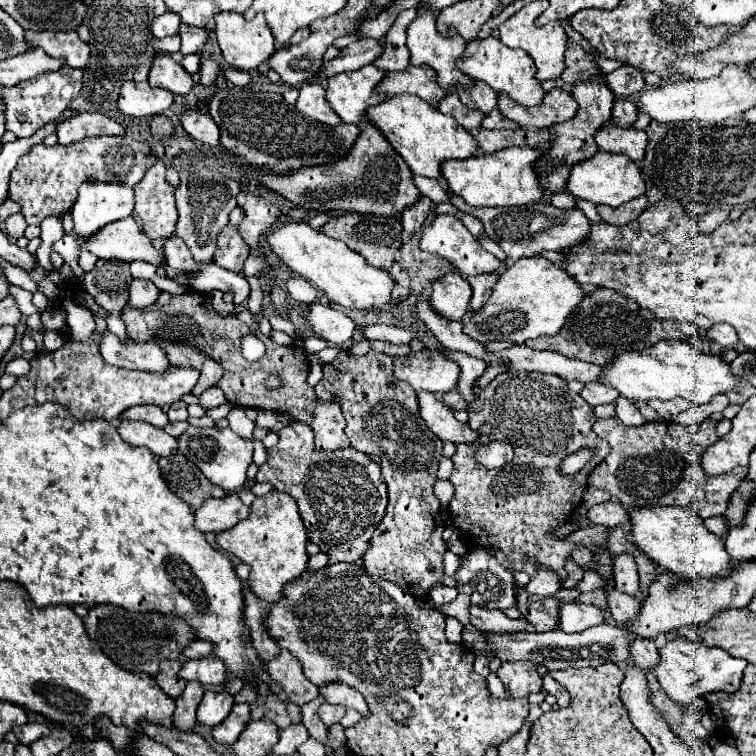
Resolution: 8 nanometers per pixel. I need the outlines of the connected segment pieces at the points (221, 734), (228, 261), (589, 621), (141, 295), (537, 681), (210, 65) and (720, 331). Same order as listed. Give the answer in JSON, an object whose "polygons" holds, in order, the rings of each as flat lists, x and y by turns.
{"polygons":[[[236,704,232,708,232,712,228,714,228,718,224,722,220,722,218,726,212,728,212,738,218,744,230,746,240,736,240,732,244,730,246,722,250,720,248,714,250,714,250,706,248,704]],[[224,226,216,240,214,262,232,272,242,272,244,260,248,258,248,244,242,240,236,226]],[[562,604,560,606,560,616,558,616,558,628,562,632,582,632,586,628,598,626,604,622,604,612,590,606,590,604]],[[134,280,130,286,130,306,132,308,148,308,152,306,160,296,160,288,154,282,148,280]],[[502,662,496,674,512,698,528,698,528,694,542,688,542,678,532,662]],[[204,58,202,64,200,64,200,82,202,82,204,86,208,86,208,84,216,82,216,76,218,76,218,74,220,74,218,62,214,62,212,58]],[[714,324,710,330,706,330,706,336,710,336,722,348,730,348,738,344,738,336,734,328,728,324]]]}

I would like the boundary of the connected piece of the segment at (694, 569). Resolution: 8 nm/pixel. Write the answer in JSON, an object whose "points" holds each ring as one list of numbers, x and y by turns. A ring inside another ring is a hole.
{"points":[[640,508,630,512,632,536,638,548,658,566,686,578,720,578,732,572,732,558,724,548,724,540,712,534,700,518,688,508]]}

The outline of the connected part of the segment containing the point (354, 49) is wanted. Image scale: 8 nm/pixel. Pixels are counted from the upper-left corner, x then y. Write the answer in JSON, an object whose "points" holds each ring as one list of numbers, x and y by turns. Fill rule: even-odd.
{"points":[[360,38,356,42,352,42,350,46,346,46,344,50,340,50,340,54,326,62,322,66,322,76,334,76,340,72,348,72,348,70,358,70,360,66,372,64,380,54,382,54,382,44,380,40,374,38]]}

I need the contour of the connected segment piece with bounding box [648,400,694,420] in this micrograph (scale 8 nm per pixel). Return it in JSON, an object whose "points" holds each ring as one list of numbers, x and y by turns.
{"points":[[650,400,648,406,652,406,662,418,670,420,674,414,680,414,682,410,688,410,694,404,688,404,688,400]]}

